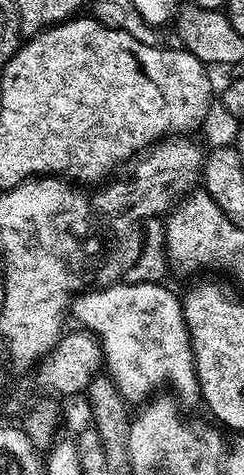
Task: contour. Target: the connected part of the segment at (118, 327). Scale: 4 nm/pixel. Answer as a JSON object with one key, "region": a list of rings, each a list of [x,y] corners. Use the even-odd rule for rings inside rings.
{"region":[[[120,281],[111,287],[89,289],[72,300],[71,315],[81,322],[78,324],[84,330],[91,331],[100,338],[104,370],[126,401],[152,400],[152,395],[160,387],[169,386],[183,402],[198,402],[201,386],[197,384],[197,366],[193,363],[193,346],[185,324],[185,309],[182,300],[178,296],[176,299],[165,285]]]}

